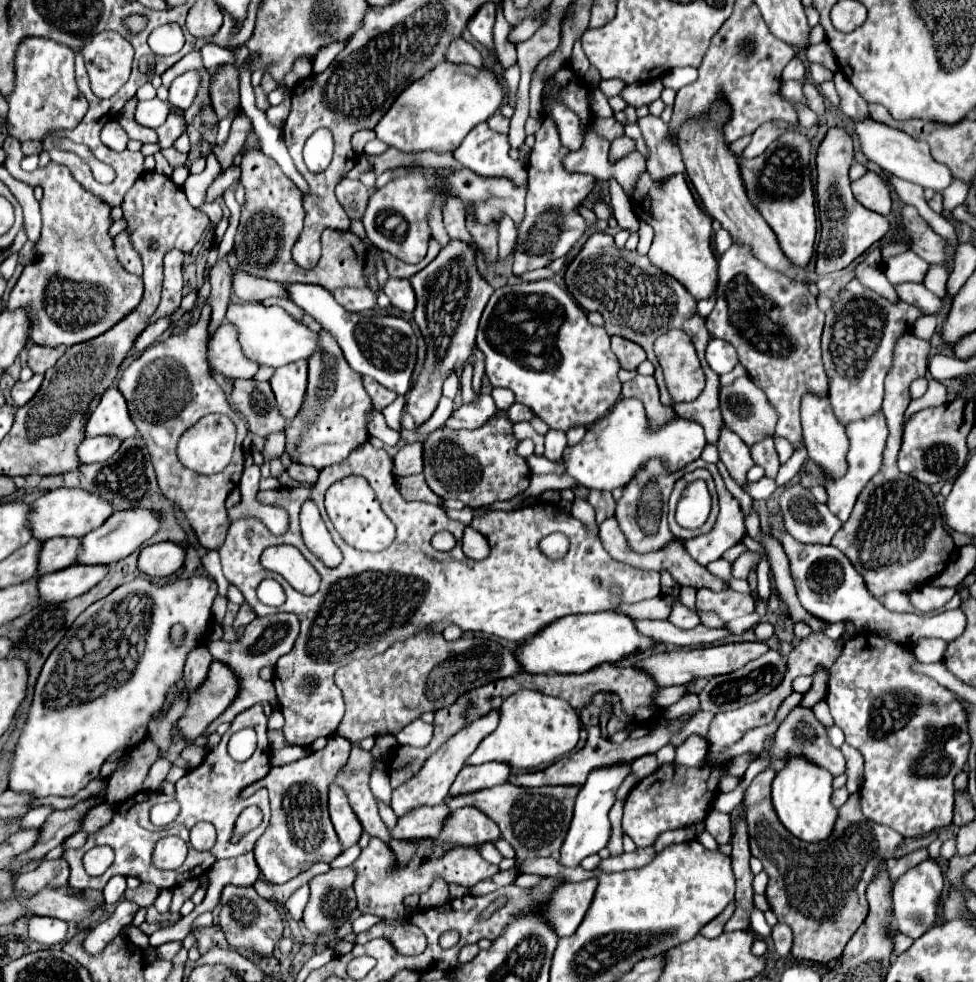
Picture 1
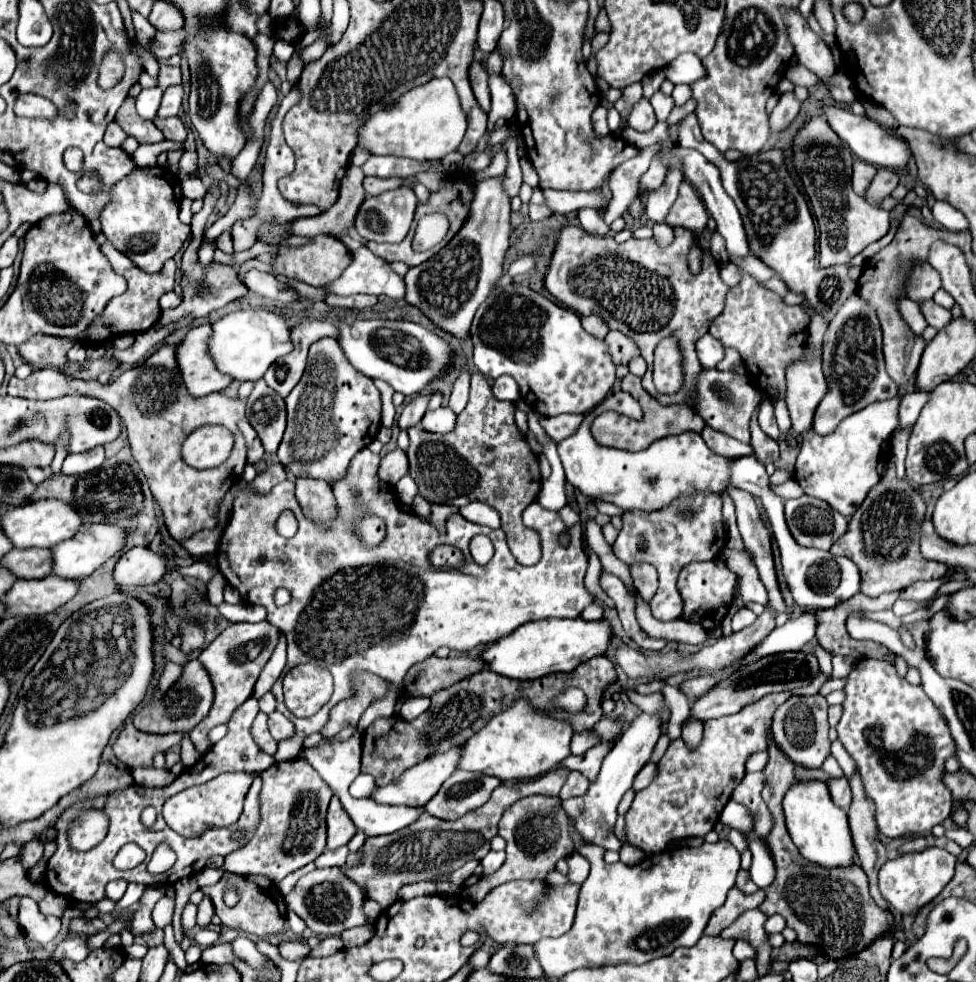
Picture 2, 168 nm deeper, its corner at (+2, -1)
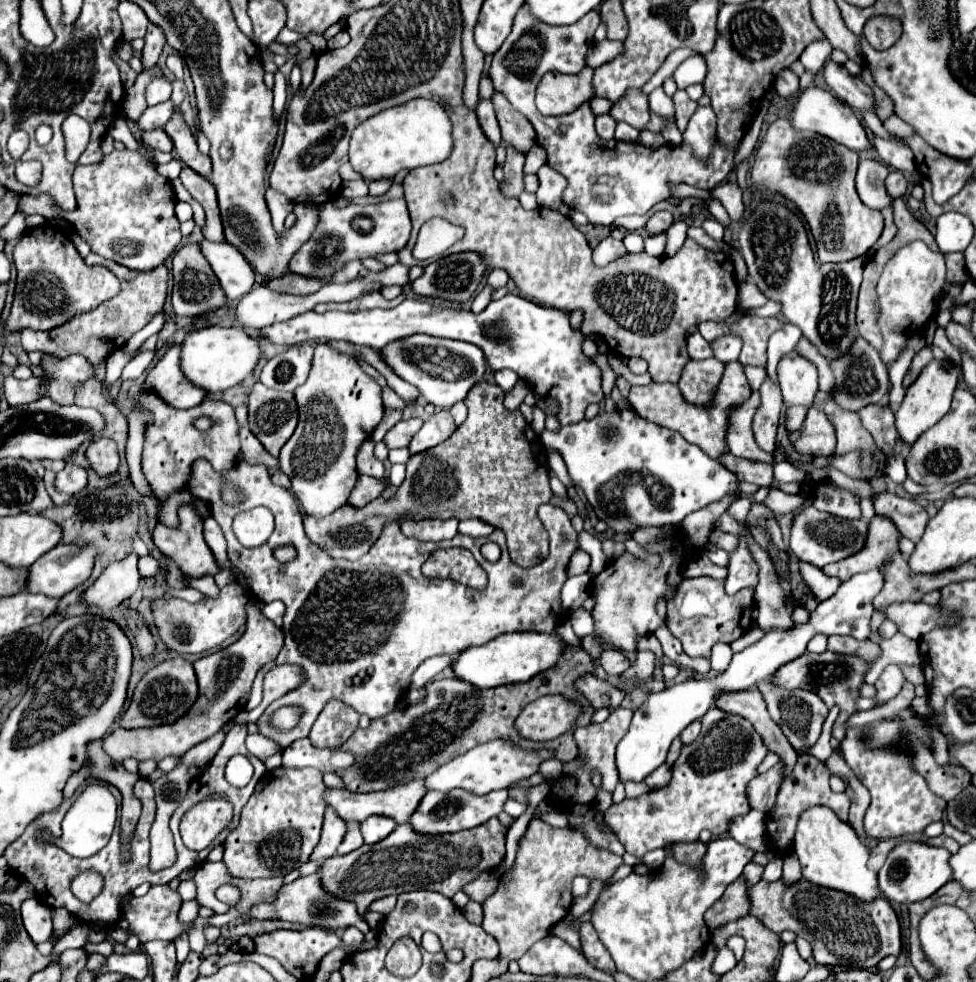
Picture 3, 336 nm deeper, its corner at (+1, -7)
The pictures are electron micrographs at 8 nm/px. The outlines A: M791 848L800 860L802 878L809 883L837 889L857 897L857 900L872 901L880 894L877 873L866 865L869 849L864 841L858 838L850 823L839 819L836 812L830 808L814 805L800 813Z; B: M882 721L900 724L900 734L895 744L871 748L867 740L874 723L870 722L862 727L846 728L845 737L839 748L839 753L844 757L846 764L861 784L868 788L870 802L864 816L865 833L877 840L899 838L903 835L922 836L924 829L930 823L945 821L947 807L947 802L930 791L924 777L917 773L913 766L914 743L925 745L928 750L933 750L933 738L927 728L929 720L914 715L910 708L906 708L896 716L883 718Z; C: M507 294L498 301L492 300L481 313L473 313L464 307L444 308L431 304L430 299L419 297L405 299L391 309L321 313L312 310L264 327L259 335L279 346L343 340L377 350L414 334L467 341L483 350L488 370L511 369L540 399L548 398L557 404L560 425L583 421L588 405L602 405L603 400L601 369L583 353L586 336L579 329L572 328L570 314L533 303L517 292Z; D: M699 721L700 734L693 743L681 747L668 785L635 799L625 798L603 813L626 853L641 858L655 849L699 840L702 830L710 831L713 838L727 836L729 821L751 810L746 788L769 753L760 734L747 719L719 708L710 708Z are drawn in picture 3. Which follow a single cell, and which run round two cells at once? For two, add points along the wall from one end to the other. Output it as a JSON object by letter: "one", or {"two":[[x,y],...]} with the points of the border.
{"A":"one","B":"one","C":"one","D":"one"}

